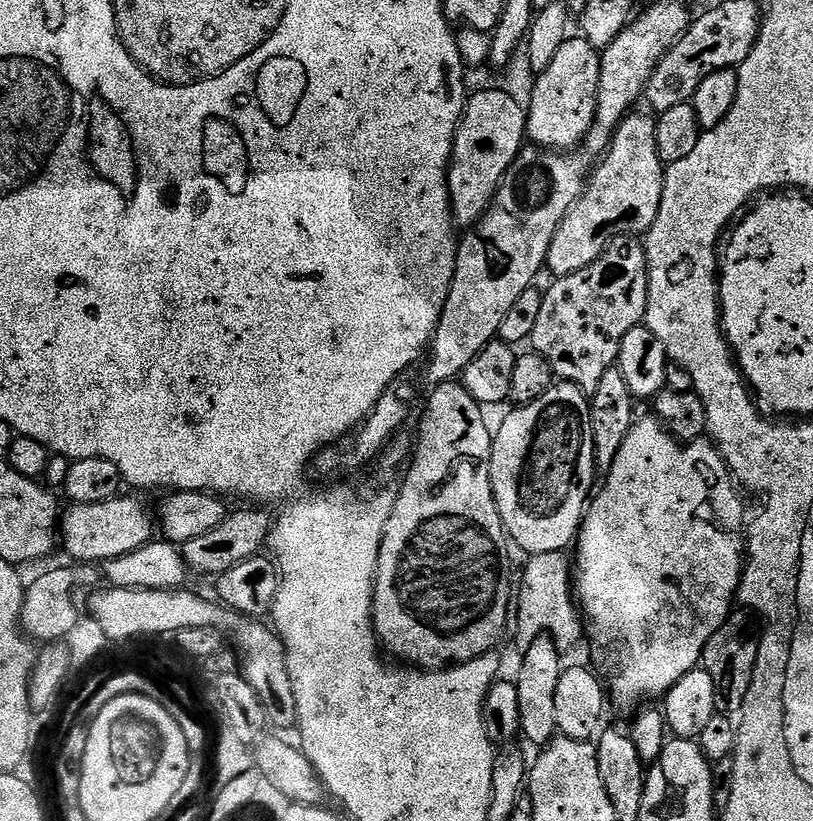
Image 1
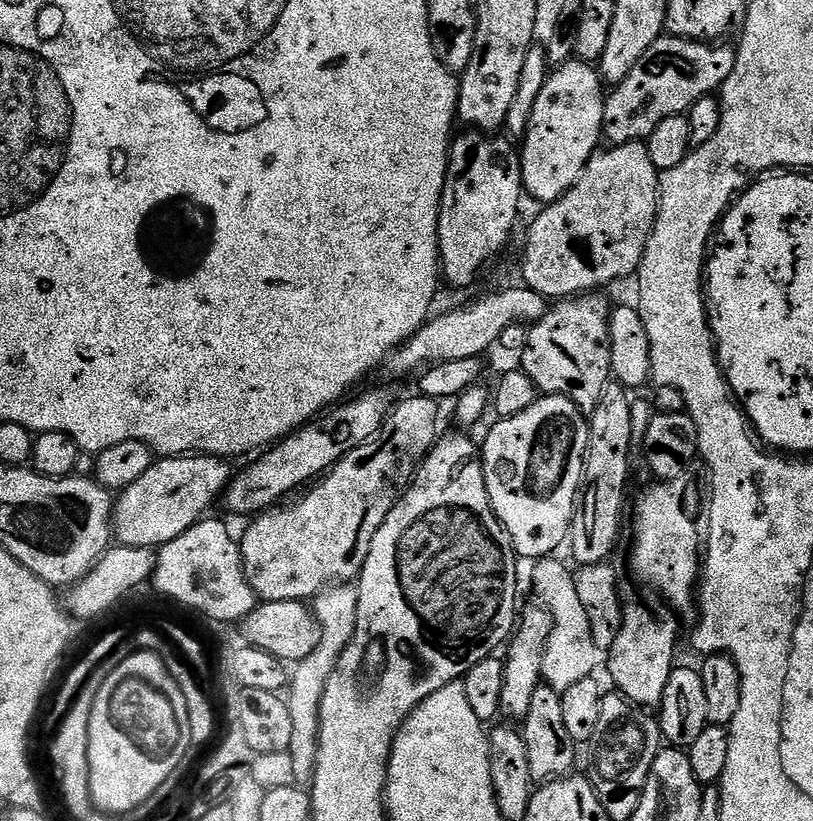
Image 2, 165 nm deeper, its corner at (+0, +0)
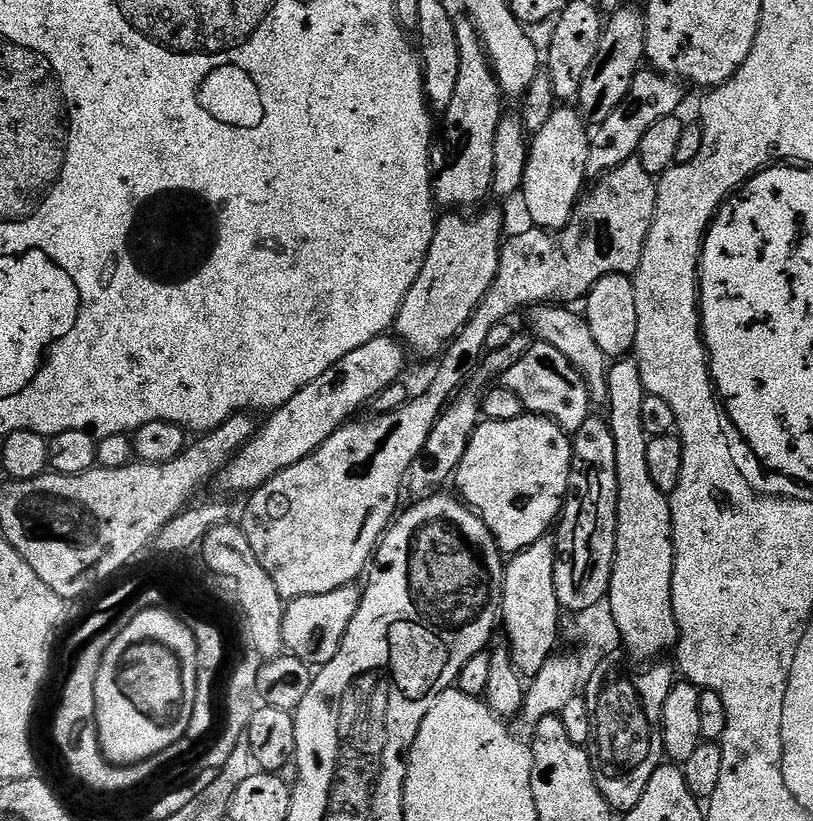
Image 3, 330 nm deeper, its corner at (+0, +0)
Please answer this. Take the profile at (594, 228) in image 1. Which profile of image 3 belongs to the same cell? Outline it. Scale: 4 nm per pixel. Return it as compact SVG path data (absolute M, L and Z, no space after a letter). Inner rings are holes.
M633 158L622 162L617 168L609 168L593 184L596 185L587 189L572 214L572 223L566 227L559 230L534 227L526 234L509 236L503 241L498 274L490 290L460 335L445 347L439 357L440 365L436 368L432 385L417 400L416 397L409 399L404 407L395 408L393 412L373 415L369 424L345 424L333 436L326 438L326 442L322 442L314 454L302 458L302 462L294 462L294 466L282 470L247 497L248 505L244 508L242 521L244 537L250 542L250 550L254 550L254 558L262 562L262 570L274 578L274 586L278 586L278 594L284 601L296 600L299 596L330 594L330 590L356 584L359 576L361 579L365 575L384 533L397 515L400 492L402 496L408 471L410 466L414 466L414 458L422 454L422 446L426 446L426 438L430 438L430 430L434 430L440 413L447 409L456 393L471 381L468 379L478 372L486 355L486 334L490 334L495 324L505 323L512 318L508 316L523 308L528 310L549 302L583 301L588 291L602 278L632 276L636 273L642 262L642 250L646 246L650 226L654 222L657 181L646 174L640 160Z

